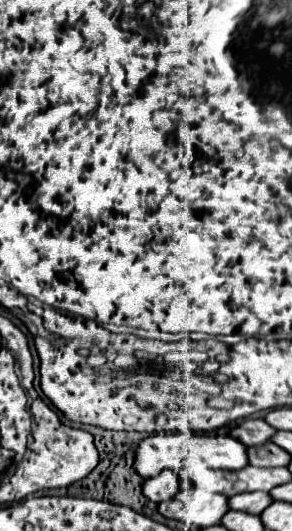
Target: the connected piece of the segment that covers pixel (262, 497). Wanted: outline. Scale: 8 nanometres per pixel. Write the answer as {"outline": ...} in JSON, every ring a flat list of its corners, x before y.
{"outline":[[254,491,254,493,240,493,228,499,228,507,234,511,246,511,260,515,268,505,272,503,270,495,264,491]]}

